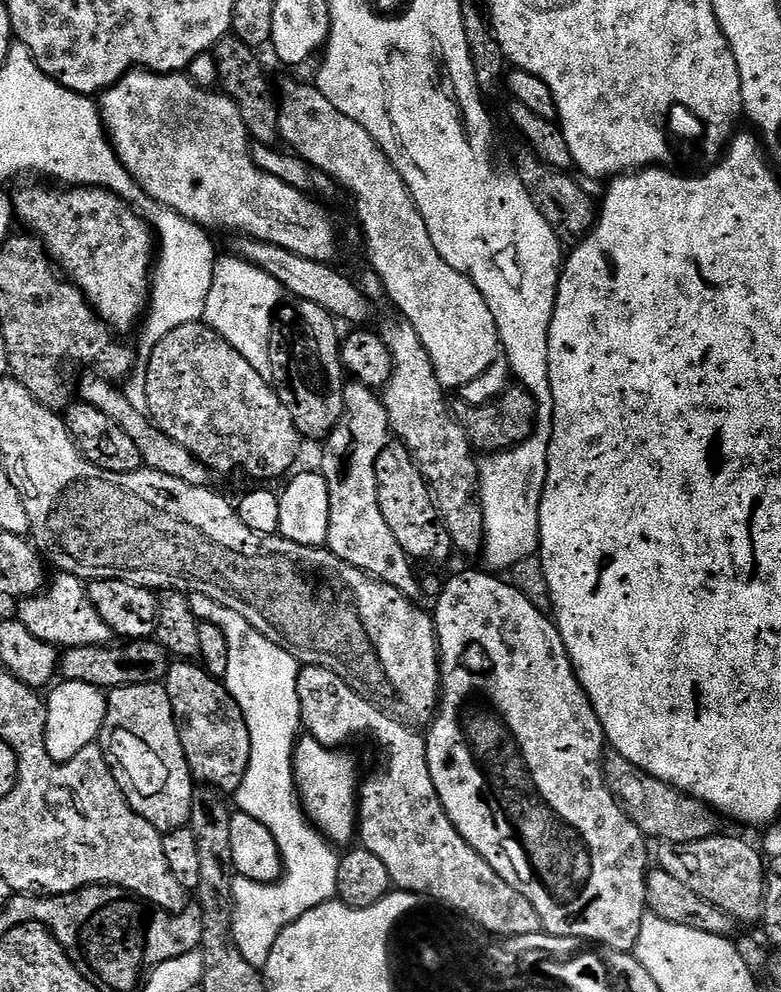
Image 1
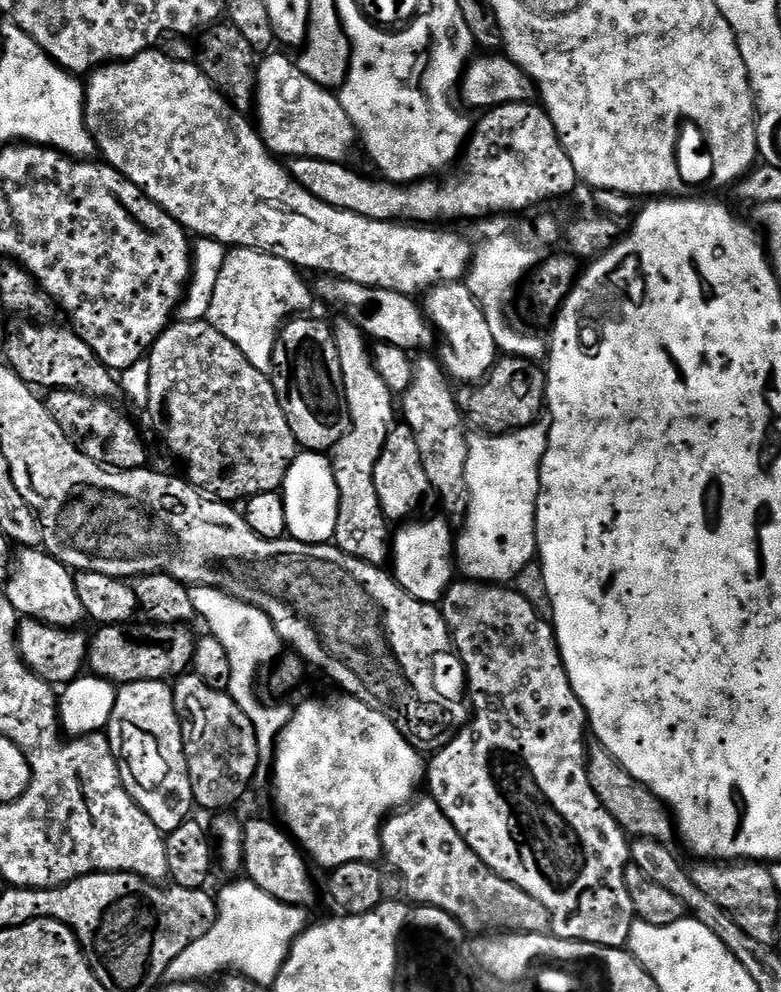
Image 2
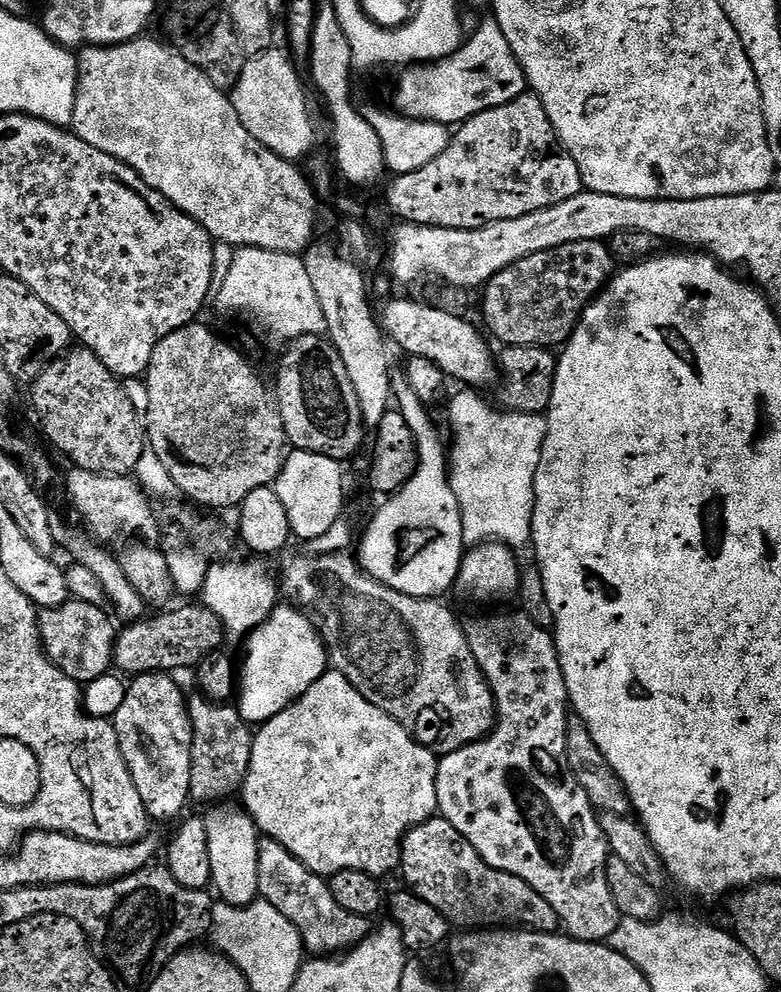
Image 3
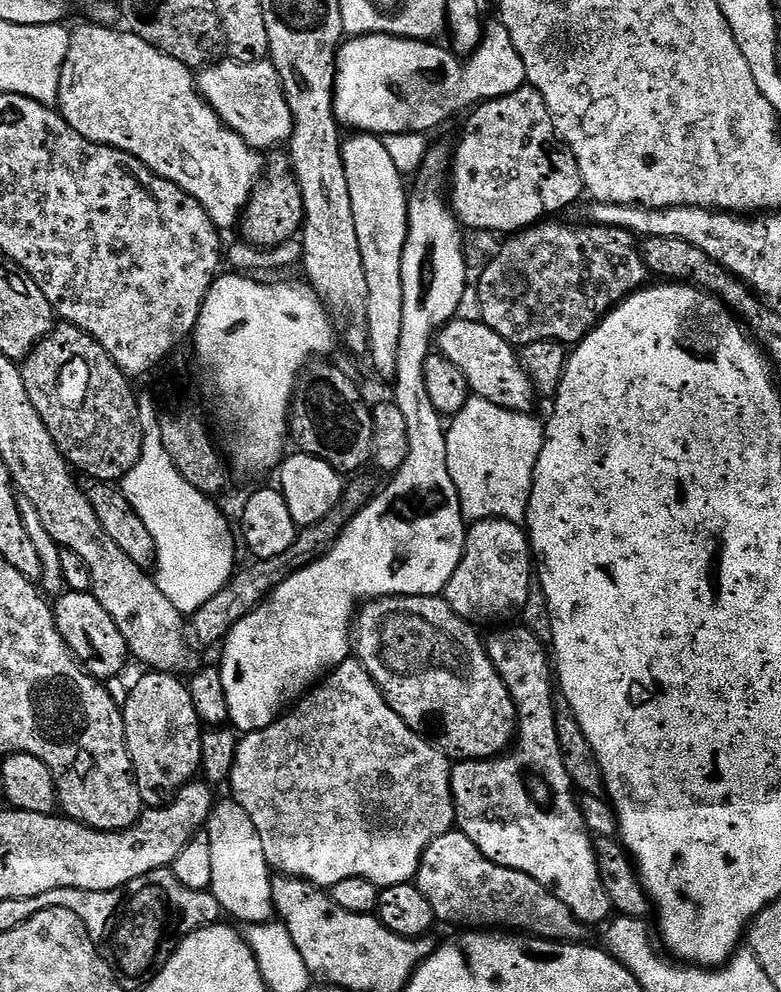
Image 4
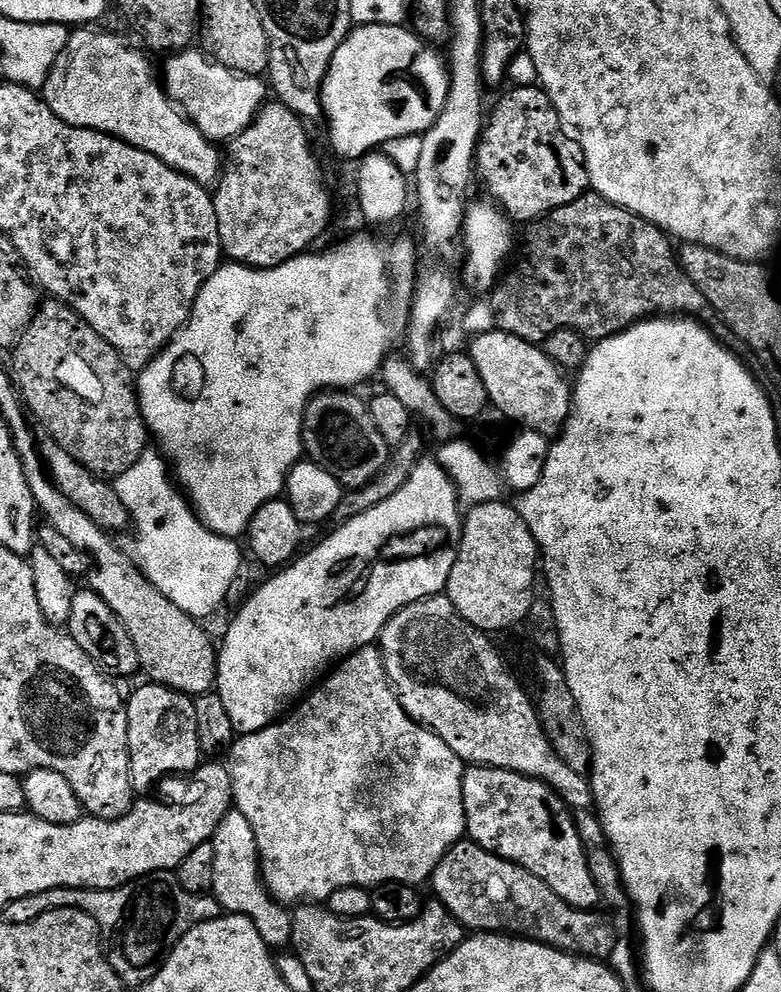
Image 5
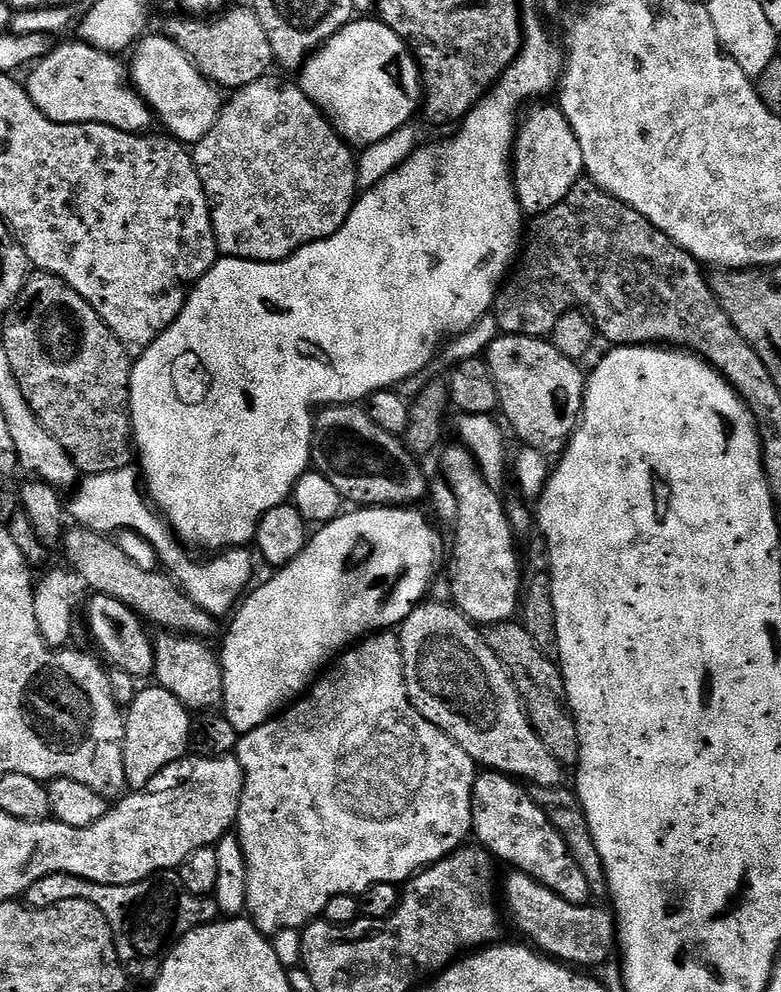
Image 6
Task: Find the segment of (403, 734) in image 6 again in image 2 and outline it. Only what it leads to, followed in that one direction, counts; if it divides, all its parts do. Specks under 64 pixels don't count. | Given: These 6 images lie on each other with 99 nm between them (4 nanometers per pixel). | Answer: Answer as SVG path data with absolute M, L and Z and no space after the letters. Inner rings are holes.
M347 694L337 695L337 700L308 700L305 704L295 705L290 722L282 730L282 734L276 739L276 751L274 759L271 761L272 767L272 796L276 799L276 808L280 811L283 827L288 836L302 849L303 855L309 861L321 864L324 870L331 870L338 866L346 866L346 862L370 862L376 864L384 855L382 846L382 834L384 821L394 812L399 812L401 808L407 808L409 804L417 799L416 787L423 785L426 780L426 760L421 749L412 743L409 737L403 736L398 730L398 726L386 714L366 706L356 696Z

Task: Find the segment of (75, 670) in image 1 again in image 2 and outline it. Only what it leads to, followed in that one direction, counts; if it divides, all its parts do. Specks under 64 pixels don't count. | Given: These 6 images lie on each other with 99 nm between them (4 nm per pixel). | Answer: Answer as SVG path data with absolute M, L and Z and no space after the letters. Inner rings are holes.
M131 622L124 624L106 624L97 627L88 641L88 663L91 675L112 681L115 685L147 680L175 681L191 669L196 650L197 637L192 636L192 628L182 624L153 624L151 622Z

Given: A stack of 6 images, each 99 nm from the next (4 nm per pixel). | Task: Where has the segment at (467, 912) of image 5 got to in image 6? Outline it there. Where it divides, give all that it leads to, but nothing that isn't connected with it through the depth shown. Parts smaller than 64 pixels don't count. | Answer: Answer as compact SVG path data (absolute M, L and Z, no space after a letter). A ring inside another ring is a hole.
M512 870L507 874L509 876L504 884L503 907L506 909L507 919L508 916L512 919L513 926L525 936L525 941L533 940L528 942L557 962L579 966L584 970L595 970L613 959L618 948L618 929L611 911L603 912L600 909L603 907L600 906L566 902L566 898L554 894L554 890L539 884L525 872Z

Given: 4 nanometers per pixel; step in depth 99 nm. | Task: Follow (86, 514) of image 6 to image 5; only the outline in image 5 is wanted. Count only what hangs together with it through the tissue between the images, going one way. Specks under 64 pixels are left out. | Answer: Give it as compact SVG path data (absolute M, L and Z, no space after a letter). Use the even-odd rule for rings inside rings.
M146 450L130 470L115 477L114 487L131 523L136 524L144 561L138 567L152 585L178 610L197 618L212 616L240 576L240 548L231 536L211 532L178 487L170 464L159 451ZM153 451L153 452L152 452Z

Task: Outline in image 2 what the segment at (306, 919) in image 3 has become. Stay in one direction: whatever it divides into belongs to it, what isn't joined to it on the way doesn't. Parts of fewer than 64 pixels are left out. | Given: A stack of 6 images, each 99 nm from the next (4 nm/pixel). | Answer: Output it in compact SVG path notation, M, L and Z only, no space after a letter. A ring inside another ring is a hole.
M262 818L246 820L243 825L243 871L247 879L280 902L308 906L312 900L312 884L304 877L306 860L287 831Z

